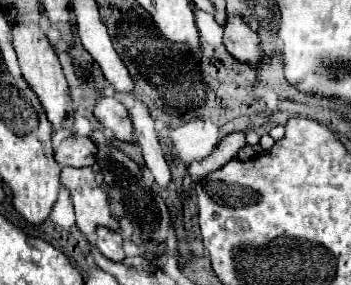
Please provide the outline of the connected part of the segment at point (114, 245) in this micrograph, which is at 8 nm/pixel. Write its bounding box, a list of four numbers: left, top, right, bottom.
[96,227,126,261]

